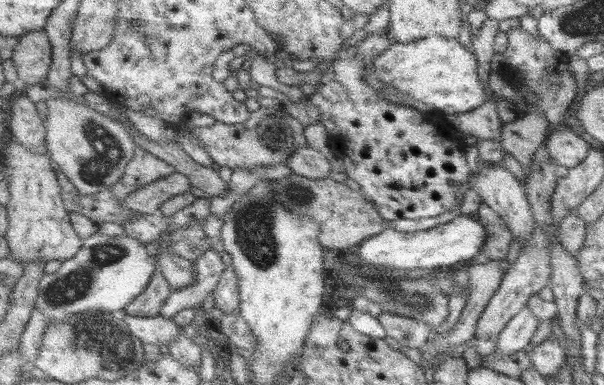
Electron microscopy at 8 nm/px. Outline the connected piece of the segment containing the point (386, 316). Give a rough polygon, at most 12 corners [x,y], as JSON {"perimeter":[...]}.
{"perimeter":[[383,312],[378,317],[401,346],[427,350],[433,328]]}

